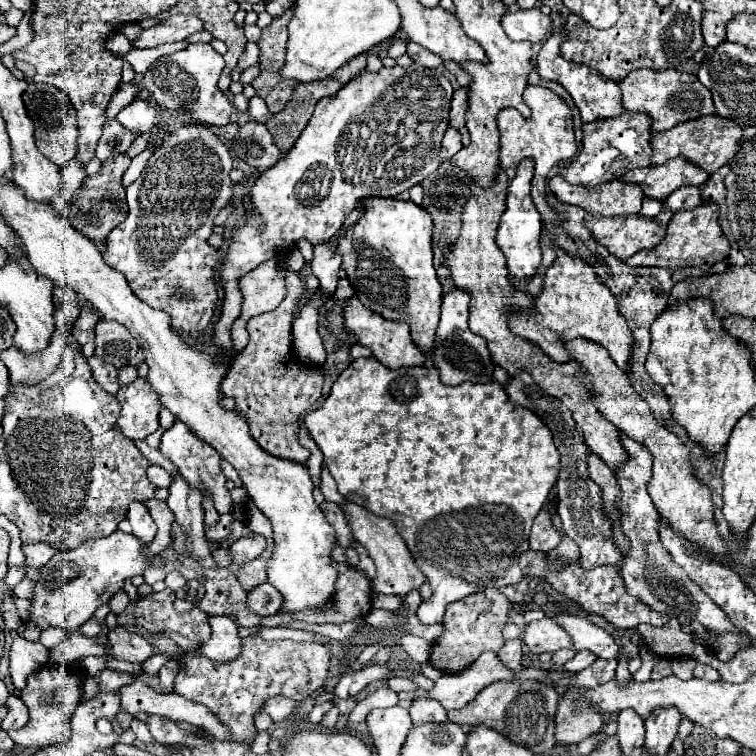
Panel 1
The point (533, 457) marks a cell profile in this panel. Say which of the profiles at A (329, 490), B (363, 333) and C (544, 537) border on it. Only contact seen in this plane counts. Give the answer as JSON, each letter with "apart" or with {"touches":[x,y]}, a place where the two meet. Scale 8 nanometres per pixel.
{"A":{"touches":[335,483]},"B":{"touches":[396,368]},"C":{"touches":[531,527]}}

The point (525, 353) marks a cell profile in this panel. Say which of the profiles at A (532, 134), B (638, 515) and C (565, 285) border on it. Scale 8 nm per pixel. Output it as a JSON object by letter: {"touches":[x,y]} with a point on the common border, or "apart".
{"A":{"touches":[504,172]},"B":{"touches":[624,450]},"C":{"touches":[531,340]}}

